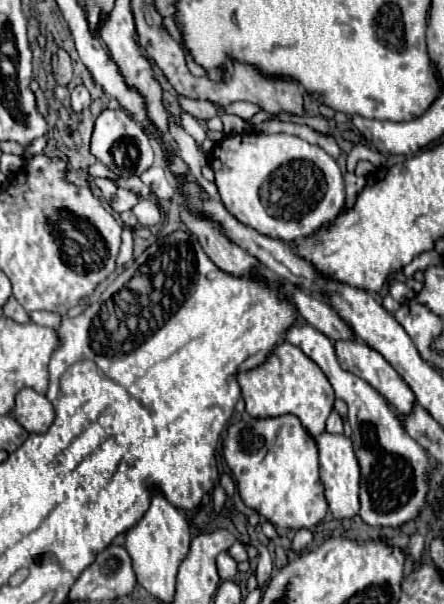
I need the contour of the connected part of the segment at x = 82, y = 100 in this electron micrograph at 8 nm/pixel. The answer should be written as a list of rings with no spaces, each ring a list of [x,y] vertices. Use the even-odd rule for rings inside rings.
[[[77,86],[73,92],[71,92],[71,108],[79,114],[81,110],[85,110],[89,106],[91,98],[89,98],[89,92],[85,86]]]

